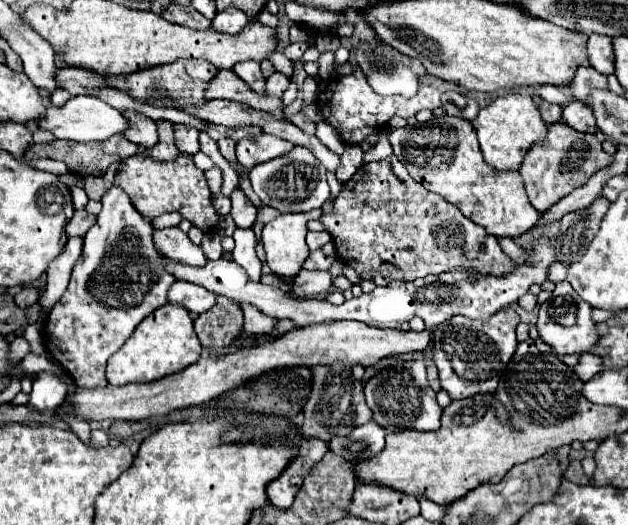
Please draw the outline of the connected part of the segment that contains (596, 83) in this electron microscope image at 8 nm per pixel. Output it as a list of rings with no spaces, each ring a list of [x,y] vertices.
[[[581,66],[581,68],[575,70],[575,76],[573,76],[571,84],[565,86],[565,92],[579,98],[581,102],[585,102],[591,88],[607,88],[607,76],[599,74],[591,66],[587,66],[587,68]]]

